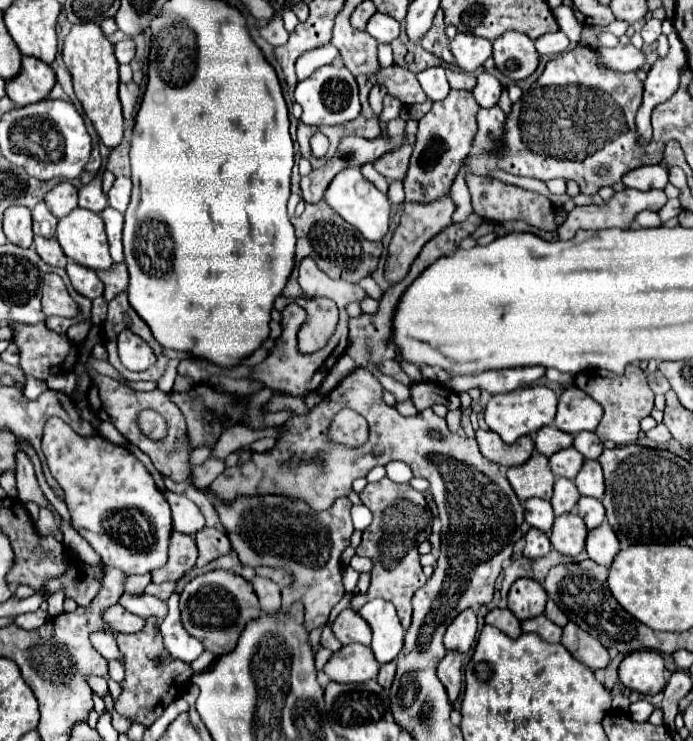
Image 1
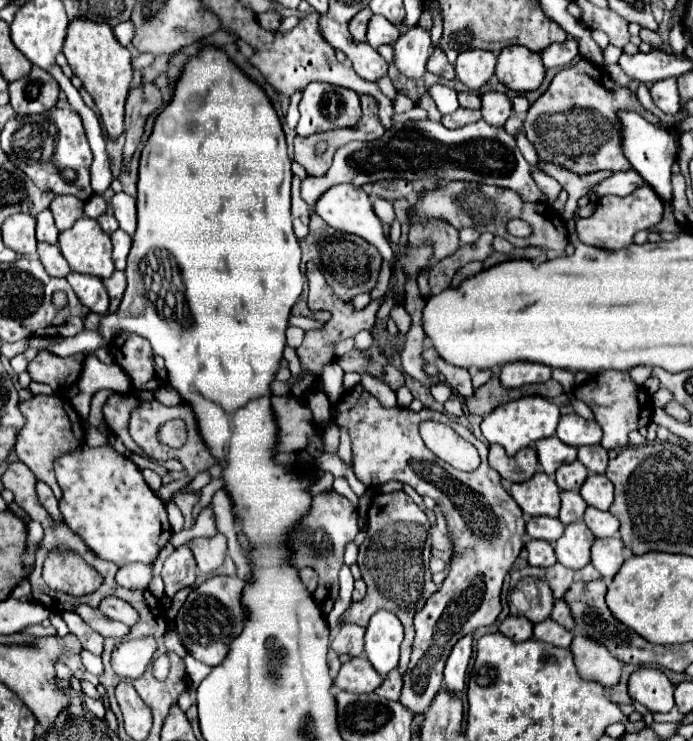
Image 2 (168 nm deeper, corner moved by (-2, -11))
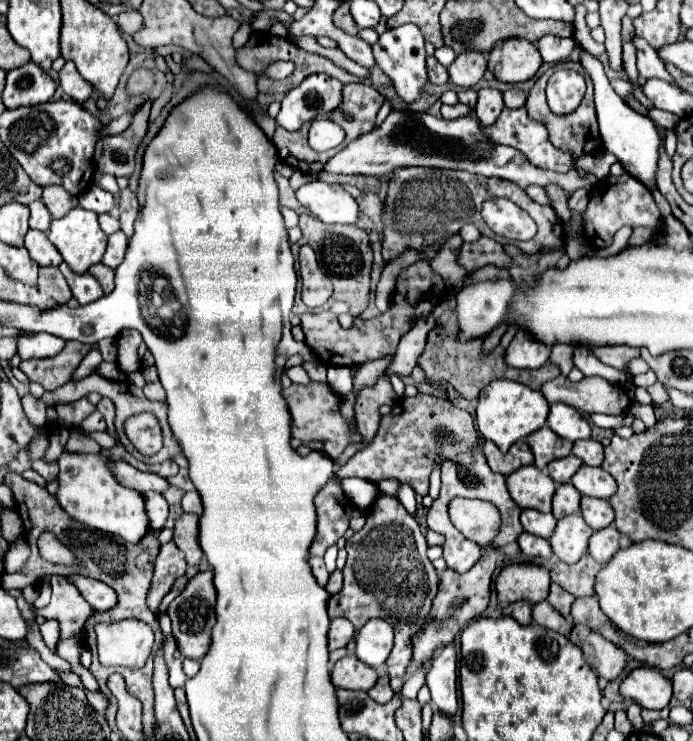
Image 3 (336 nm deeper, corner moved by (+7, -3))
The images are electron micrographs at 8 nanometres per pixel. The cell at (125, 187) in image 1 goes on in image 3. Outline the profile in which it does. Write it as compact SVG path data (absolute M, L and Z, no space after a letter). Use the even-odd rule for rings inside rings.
M125 188L119 192L119 202L117 202L117 208L119 208L119 222L121 222L121 230L131 238L133 236L133 222L137 218L137 196Z

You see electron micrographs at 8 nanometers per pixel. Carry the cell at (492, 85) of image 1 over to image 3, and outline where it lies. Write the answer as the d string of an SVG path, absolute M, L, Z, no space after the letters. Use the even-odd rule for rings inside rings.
M481 88L479 90L479 100L477 100L475 112L477 112L477 118L483 126L493 124L499 118L503 108L505 108L503 94L499 90L495 90L495 88Z

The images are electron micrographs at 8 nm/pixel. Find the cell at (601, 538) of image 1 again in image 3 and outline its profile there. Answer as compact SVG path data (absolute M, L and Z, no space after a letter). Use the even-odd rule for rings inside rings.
M611 524L603 530L593 532L591 540L589 540L589 554L599 562L605 564L609 562L609 558L619 550L619 532L617 528Z

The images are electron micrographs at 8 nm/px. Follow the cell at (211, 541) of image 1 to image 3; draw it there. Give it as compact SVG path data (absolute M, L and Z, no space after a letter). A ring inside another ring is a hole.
M183 514L173 528L173 542L179 550L183 550L189 566L197 566L203 558L203 550L199 548L199 516Z

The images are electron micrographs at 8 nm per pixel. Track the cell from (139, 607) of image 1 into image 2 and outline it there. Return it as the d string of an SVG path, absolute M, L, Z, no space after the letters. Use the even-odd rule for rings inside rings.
M106 596L106 598L100 602L98 610L100 610L104 616L108 616L108 618L112 618L112 620L118 620L118 622L124 622L124 624L128 624L128 626L134 626L136 620L138 620L138 614L134 612L134 608L132 608L126 600L116 598L116 596Z

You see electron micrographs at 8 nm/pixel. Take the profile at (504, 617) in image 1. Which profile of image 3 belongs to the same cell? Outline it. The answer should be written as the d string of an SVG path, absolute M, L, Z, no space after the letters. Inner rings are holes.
M521 600L521 602L509 604L509 606L503 610L503 614L515 618L519 624L531 624L531 608L533 608L533 606L531 606L529 602Z

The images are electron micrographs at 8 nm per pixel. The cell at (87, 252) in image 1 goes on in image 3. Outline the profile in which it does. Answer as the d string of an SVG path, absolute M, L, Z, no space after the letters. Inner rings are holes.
M73 208L67 216L63 216L59 220L53 220L51 228L49 228L49 240L61 252L67 266L77 274L83 274L91 266L99 264L103 254L105 254L105 246L107 246L107 236L99 228L97 214L91 212L91 210L85 210L85 208Z

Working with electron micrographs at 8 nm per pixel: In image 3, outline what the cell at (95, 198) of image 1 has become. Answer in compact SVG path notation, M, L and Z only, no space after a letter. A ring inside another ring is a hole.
M99 214L99 224L105 234L113 234L119 230L119 220L113 218L111 214Z

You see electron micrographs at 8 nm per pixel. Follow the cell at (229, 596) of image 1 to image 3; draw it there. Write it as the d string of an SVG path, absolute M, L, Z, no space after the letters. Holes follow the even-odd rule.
M205 570L205 572L197 572L185 586L185 590L169 604L167 614L171 618L173 624L173 636L177 640L177 646L181 650L181 654L185 658L193 658L193 660L201 660L205 656L205 652L211 646L211 630L217 622L215 616L215 604L217 604L217 592L213 586L213 572Z

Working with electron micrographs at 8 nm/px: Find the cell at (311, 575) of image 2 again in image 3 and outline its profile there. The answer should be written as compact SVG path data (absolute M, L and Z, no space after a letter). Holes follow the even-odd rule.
M309 558L309 566L311 566L311 572L313 572L317 584L319 586L325 586L327 584L327 578L329 578L329 572L325 568L323 558Z

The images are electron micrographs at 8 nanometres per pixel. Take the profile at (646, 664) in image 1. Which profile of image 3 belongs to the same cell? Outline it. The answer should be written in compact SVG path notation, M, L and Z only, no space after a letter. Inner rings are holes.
M635 668L621 682L621 696L625 700L637 702L641 708L661 710L671 700L671 682L663 678L655 668Z

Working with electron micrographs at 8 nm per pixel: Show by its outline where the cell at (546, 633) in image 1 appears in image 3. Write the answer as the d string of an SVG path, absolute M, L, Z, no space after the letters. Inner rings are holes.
M539 602L533 606L533 622L543 628L551 628L553 632L559 632L563 636L569 636L571 632L571 624L559 612L555 612L549 602Z

